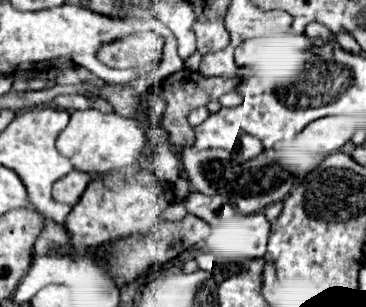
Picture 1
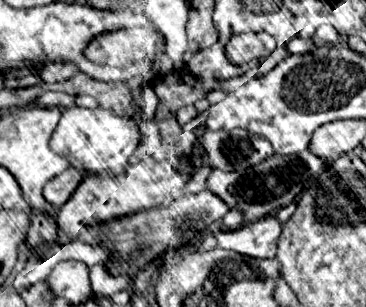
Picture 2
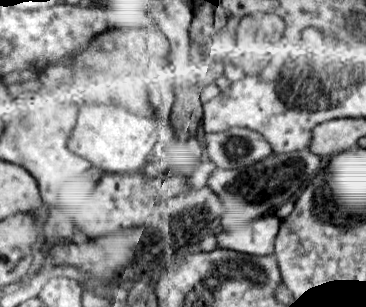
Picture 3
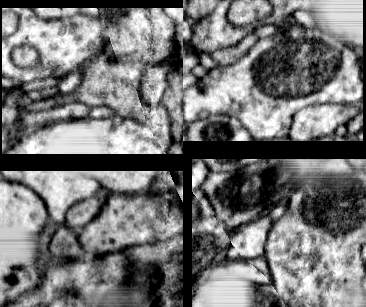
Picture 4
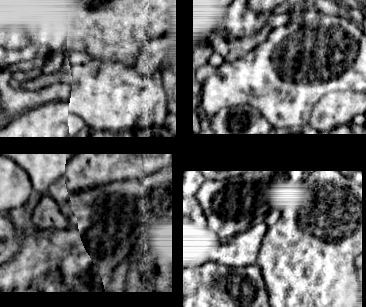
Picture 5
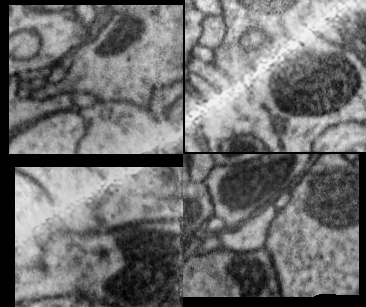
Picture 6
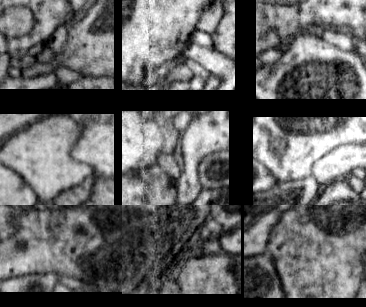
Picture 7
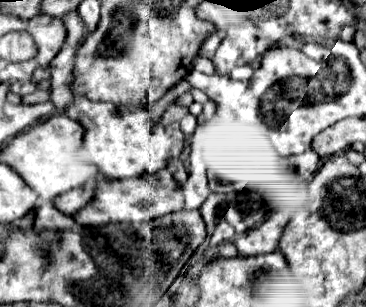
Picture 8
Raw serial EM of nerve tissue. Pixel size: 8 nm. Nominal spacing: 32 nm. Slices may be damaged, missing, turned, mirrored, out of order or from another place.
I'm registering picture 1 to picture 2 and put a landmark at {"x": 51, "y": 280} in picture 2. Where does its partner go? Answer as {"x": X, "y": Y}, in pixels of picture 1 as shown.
{"x": 35, "y": 303}

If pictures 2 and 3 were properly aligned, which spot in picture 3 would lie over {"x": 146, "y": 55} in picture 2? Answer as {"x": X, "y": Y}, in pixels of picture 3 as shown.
{"x": 149, "y": 60}

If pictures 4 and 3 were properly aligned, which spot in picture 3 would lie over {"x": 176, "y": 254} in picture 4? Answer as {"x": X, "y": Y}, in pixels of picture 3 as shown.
{"x": 178, "y": 213}

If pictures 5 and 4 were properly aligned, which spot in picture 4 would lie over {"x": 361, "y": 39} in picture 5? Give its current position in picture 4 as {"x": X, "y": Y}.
{"x": 342, "y": 51}

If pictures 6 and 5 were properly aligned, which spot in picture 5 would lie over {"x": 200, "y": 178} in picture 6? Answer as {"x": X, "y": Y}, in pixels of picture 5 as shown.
{"x": 192, "y": 193}

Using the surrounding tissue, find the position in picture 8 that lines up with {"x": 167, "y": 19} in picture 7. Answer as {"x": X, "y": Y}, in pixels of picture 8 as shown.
{"x": 167, "y": 44}

